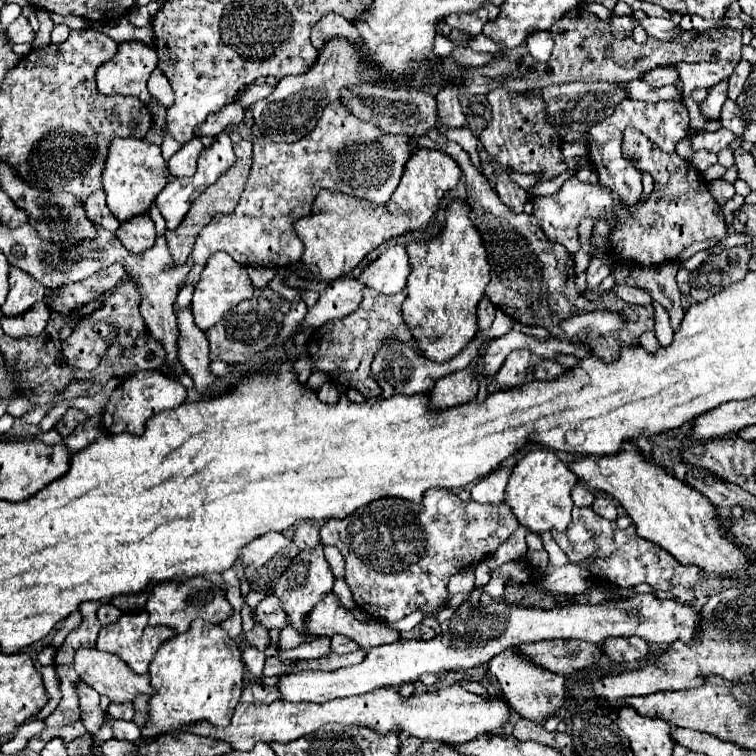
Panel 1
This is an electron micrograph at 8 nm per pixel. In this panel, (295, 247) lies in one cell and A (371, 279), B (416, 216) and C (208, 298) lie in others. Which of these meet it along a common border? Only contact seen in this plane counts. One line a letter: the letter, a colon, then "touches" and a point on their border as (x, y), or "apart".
A: apart
B: touches (350, 195)
C: touches (213, 255)

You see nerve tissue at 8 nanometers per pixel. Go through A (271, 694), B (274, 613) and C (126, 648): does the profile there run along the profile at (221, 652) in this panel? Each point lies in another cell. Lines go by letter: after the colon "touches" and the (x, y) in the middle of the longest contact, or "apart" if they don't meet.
A: touches (241, 691)
B: apart
C: touches (157, 651)

